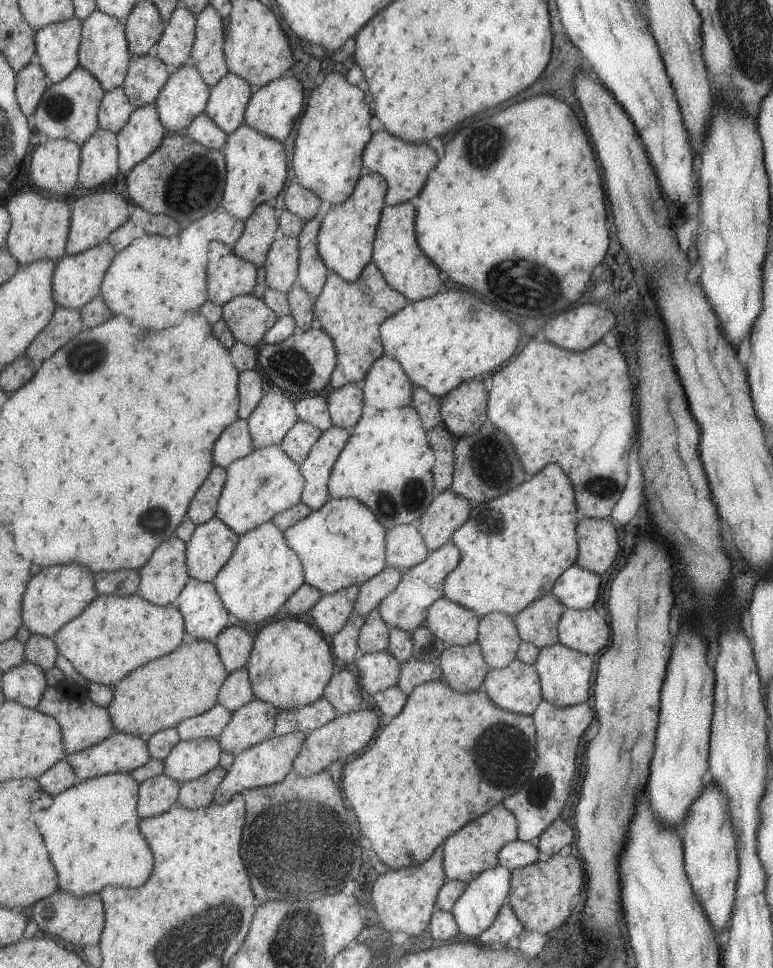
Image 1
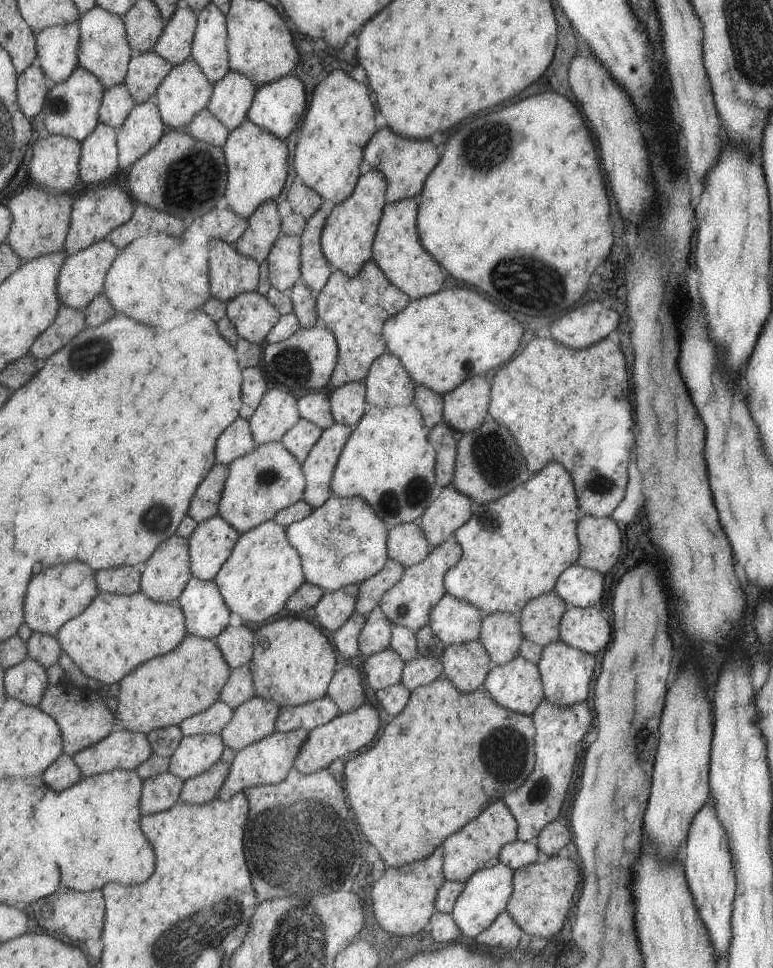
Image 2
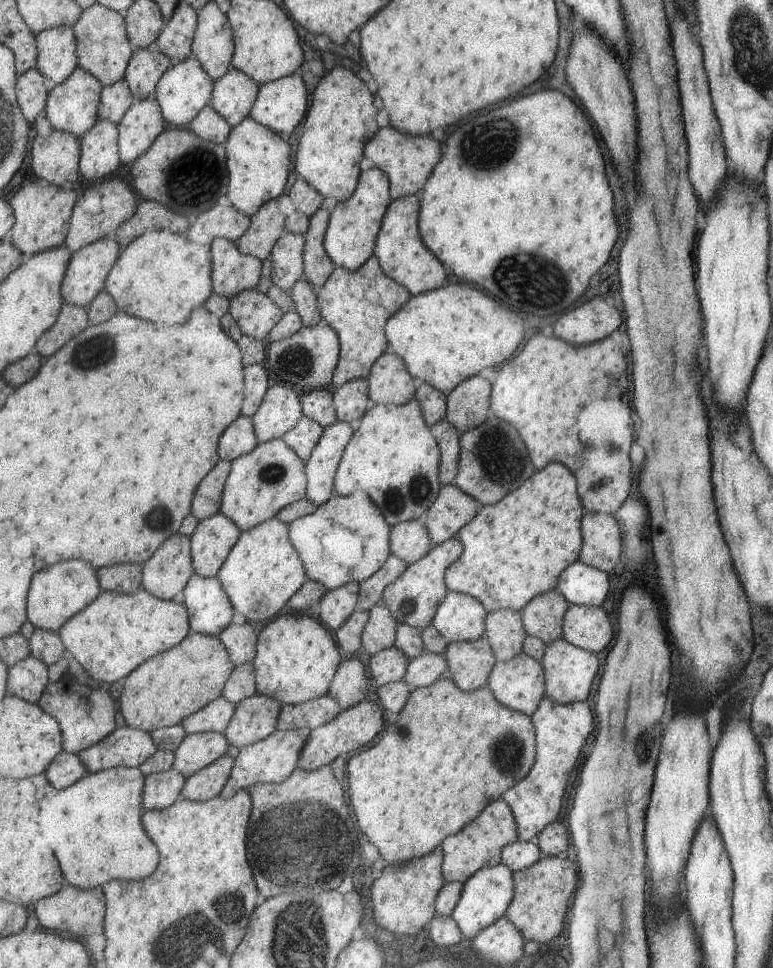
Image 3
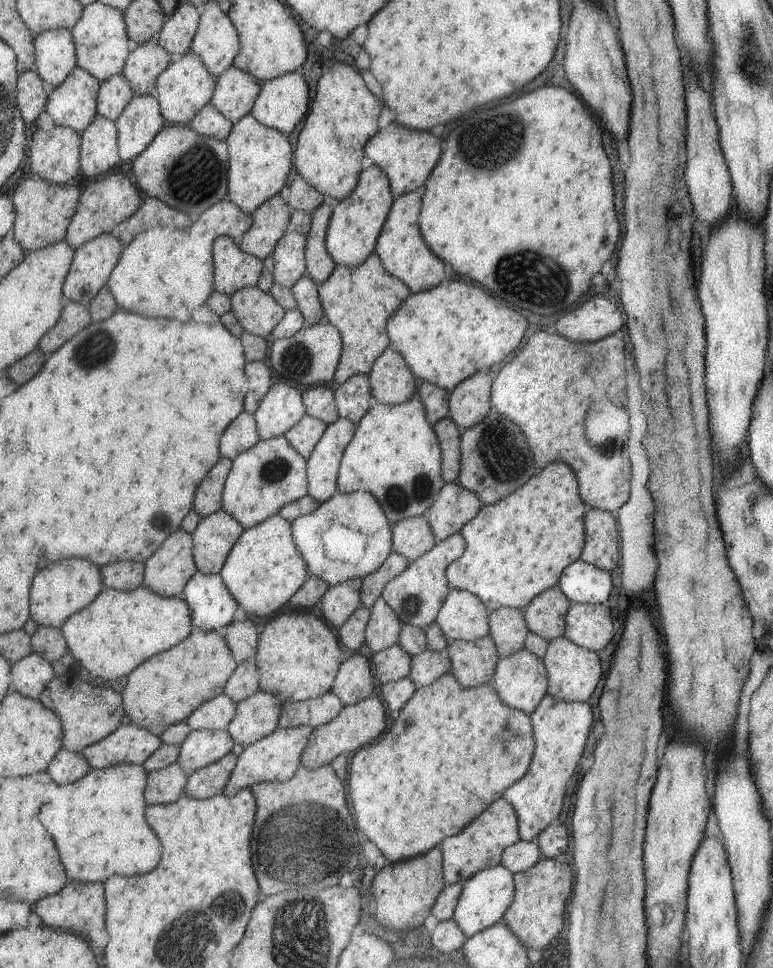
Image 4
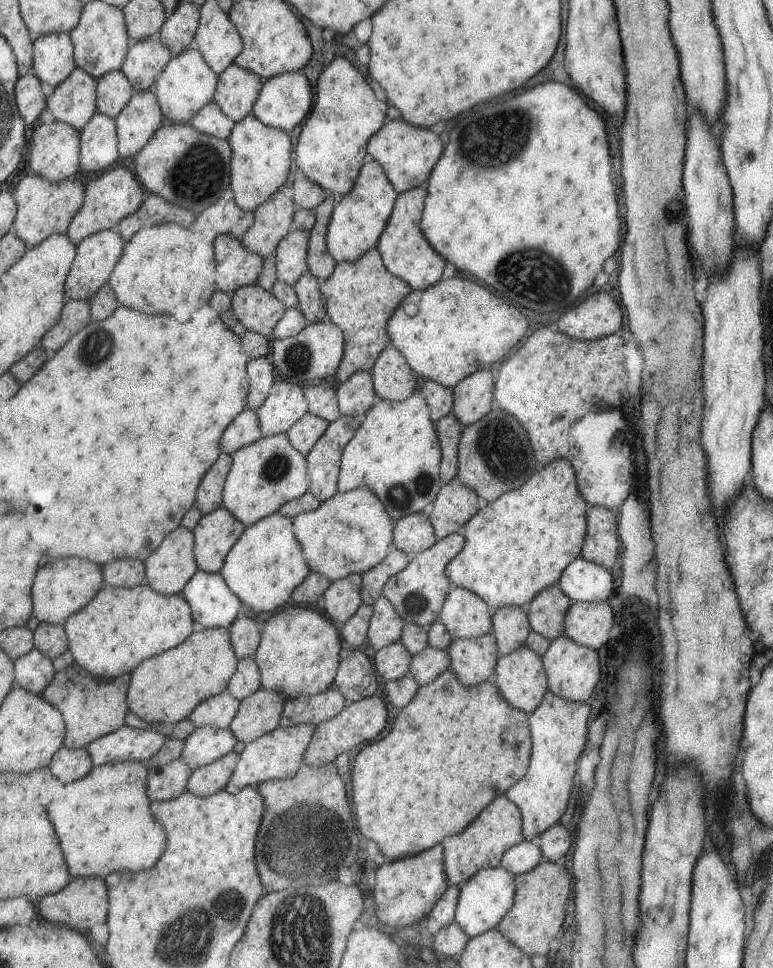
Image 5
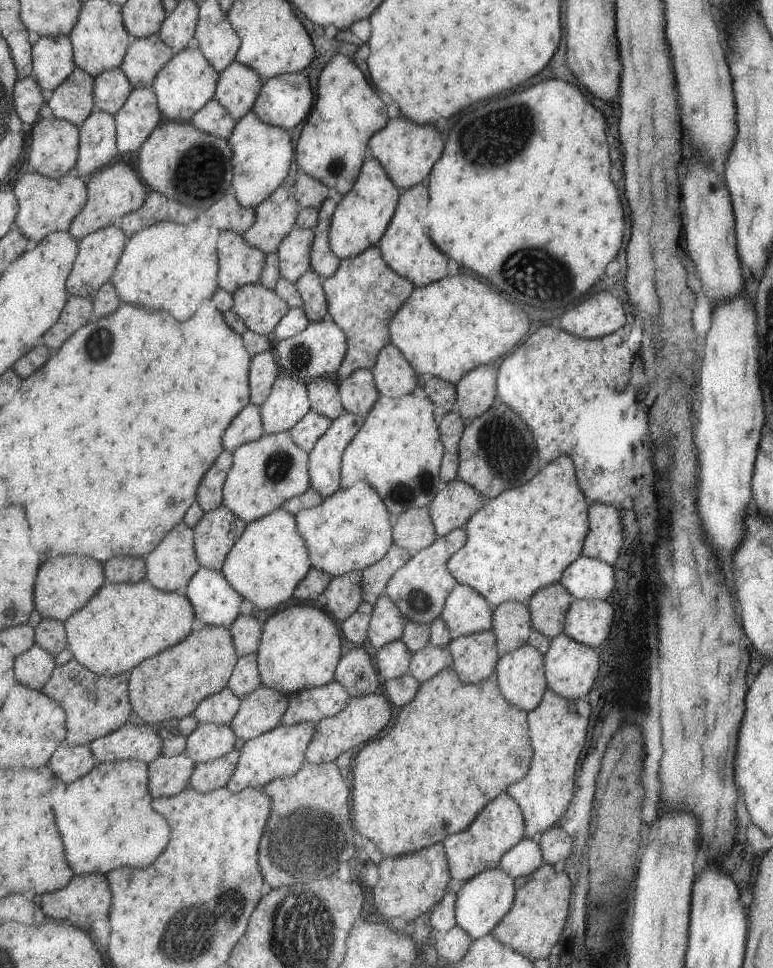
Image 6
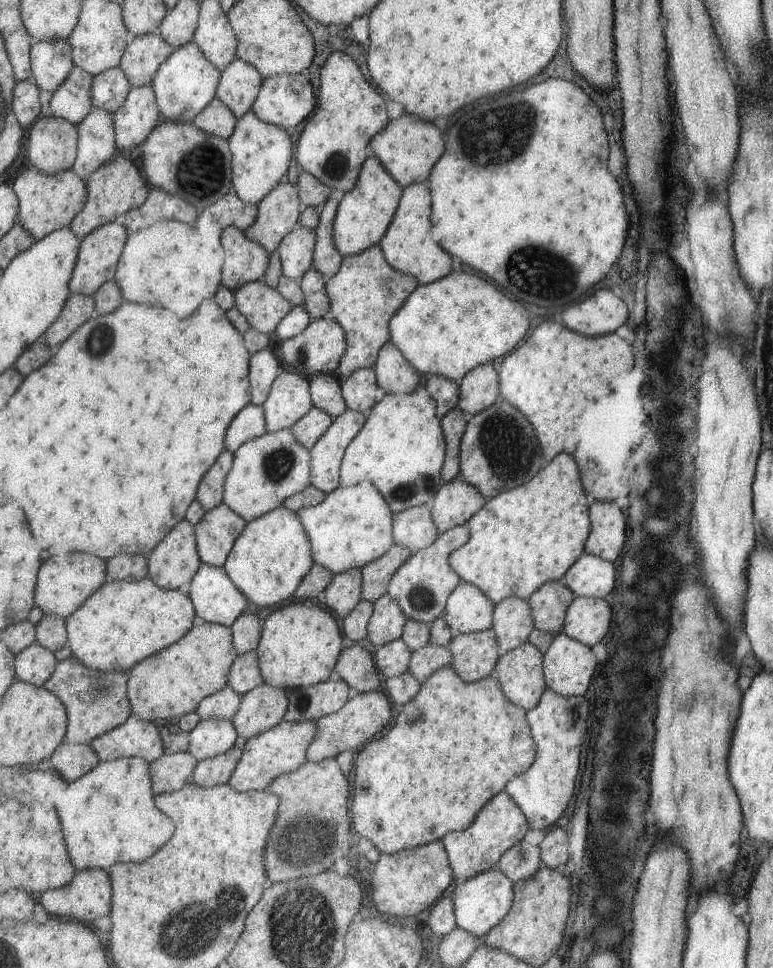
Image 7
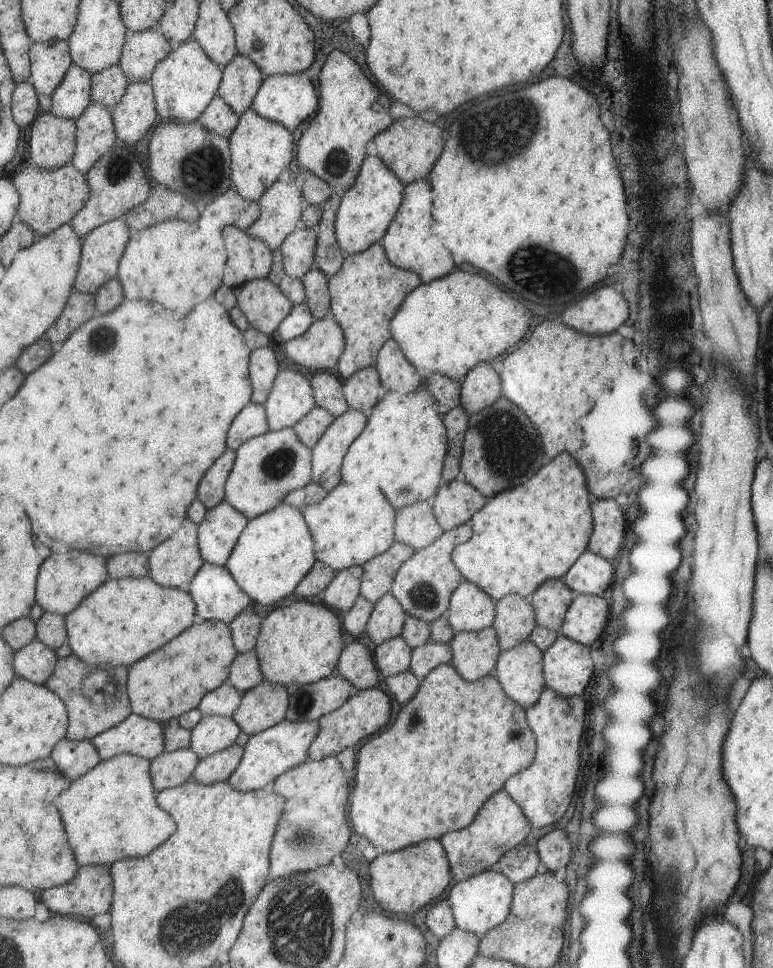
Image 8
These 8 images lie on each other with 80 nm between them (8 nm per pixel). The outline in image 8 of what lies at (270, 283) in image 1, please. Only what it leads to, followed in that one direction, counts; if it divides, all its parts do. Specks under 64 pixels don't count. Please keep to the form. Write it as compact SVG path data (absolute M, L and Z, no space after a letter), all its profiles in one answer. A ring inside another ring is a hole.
M307 227L296 228L285 236L279 248L285 275L300 280L313 268L316 237L317 229Z

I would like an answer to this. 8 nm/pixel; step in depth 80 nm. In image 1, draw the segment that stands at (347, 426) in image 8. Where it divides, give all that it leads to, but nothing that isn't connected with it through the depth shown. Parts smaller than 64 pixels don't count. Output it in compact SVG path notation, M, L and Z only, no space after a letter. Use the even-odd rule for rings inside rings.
M329 427L321 432L315 444L309 449L305 460L299 464L304 478L300 502L316 511L330 499L327 481L335 459L345 446L349 434L345 429Z

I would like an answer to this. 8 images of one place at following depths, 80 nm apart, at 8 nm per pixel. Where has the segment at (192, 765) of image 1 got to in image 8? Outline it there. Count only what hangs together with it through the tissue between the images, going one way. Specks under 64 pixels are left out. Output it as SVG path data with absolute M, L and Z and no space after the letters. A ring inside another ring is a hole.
M202 716L190 730L188 748L198 759L202 759L233 745L239 732L232 717Z

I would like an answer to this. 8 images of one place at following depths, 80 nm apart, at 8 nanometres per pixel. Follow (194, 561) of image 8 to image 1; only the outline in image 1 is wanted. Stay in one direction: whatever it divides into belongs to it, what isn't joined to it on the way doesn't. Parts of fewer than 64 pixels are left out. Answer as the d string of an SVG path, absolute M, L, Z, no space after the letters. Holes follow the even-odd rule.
M176 536L160 542L138 573L138 596L158 607L174 604L190 579L186 565L186 544Z

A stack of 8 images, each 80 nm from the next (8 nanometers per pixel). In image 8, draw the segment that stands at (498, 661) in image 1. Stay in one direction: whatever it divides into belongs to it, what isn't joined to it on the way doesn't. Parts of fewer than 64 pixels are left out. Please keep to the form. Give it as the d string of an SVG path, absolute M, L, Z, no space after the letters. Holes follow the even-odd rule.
M508 594L494 601L494 605L492 627L495 629L500 650L509 650L516 644L527 641L536 626L529 599Z

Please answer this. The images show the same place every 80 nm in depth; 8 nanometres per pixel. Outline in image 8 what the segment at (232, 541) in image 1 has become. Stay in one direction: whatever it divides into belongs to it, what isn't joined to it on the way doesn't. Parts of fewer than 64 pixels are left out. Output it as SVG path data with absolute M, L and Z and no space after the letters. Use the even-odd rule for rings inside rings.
M224 500L217 506L206 509L203 520L198 524L197 533L202 560L212 565L224 566L247 521Z

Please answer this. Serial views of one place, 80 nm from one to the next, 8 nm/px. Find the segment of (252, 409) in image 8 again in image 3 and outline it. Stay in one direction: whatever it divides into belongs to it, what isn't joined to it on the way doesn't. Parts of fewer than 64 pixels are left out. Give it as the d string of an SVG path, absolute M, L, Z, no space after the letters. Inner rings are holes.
M240 414L220 434L217 443L218 458L230 463L234 458L251 452L257 443L251 417Z

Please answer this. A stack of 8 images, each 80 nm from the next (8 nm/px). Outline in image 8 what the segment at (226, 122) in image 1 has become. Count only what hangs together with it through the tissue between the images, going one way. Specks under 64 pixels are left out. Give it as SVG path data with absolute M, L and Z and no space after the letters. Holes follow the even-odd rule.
M235 55L222 69L216 94L239 116L250 108L262 83L261 71L247 57Z

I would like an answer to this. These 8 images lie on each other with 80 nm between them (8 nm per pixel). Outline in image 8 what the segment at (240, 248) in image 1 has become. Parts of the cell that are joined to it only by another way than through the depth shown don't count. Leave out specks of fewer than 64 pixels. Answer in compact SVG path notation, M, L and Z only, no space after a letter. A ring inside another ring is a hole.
M275 181L257 202L260 213L244 231L274 251L297 227L304 203L300 188L291 182Z

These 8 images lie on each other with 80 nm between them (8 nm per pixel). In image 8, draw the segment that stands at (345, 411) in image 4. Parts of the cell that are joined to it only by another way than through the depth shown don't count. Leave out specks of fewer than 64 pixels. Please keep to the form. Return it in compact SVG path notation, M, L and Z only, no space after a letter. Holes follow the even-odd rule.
M374 367L362 368L342 381L343 394L349 408L362 412L366 417L387 391L378 381Z

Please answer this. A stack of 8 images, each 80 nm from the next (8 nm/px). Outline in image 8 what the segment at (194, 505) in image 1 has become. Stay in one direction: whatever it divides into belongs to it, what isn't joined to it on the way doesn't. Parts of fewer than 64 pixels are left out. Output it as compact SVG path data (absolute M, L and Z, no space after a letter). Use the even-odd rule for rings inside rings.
M226 448L200 478L196 488L196 499L200 500L206 509L213 508L224 500L225 479L229 474L234 458L235 451Z

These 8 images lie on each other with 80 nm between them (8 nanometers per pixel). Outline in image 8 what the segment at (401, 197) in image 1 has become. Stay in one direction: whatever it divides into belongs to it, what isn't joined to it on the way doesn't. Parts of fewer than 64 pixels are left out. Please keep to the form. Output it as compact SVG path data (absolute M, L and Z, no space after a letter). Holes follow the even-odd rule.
M421 117L398 118L371 141L381 162L404 184L424 179L439 158L444 147L441 129Z

